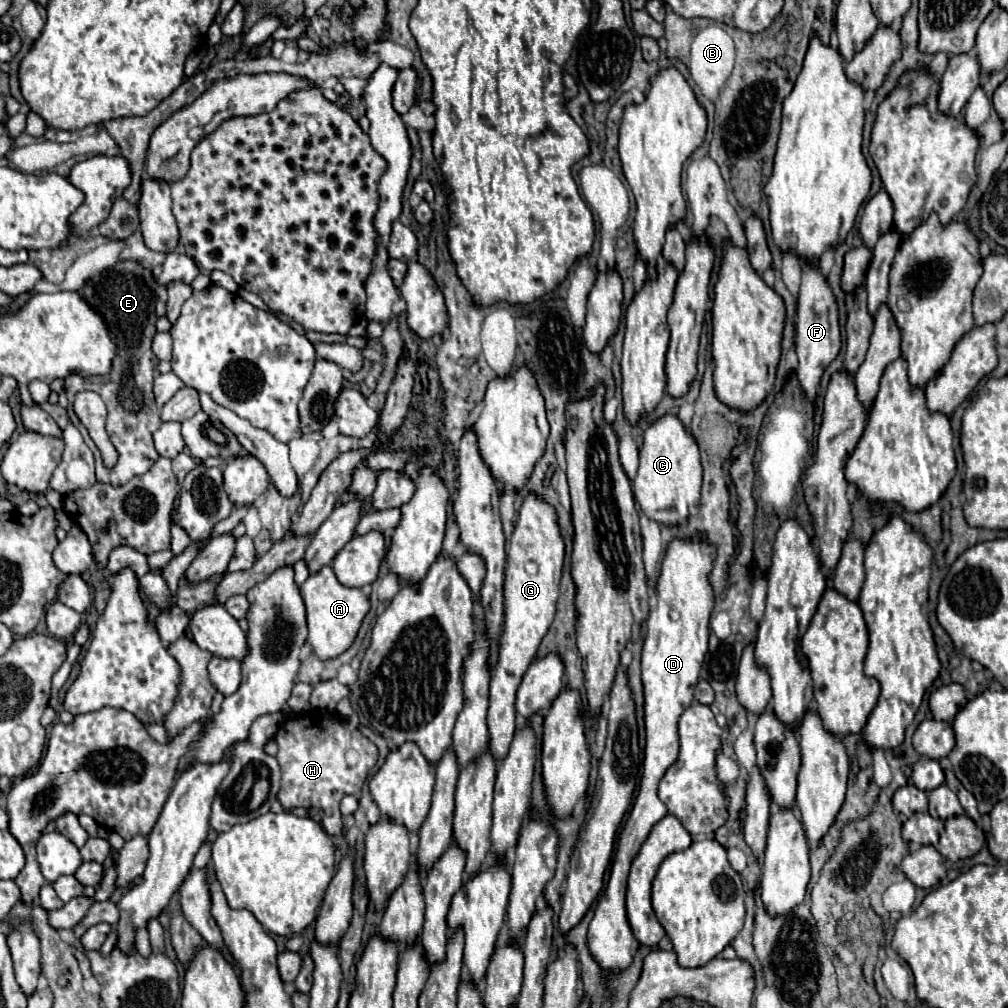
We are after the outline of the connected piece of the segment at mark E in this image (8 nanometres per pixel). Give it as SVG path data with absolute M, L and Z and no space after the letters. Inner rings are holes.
M118 260L112 268L90 278L86 282L86 286L80 290L82 298L90 304L90 308L104 318L108 332L110 332L114 344L118 346L118 352L114 356L110 374L106 374L102 378L96 378L96 376L84 378L84 376L72 374L66 378L66 394L70 400L68 416L70 416L72 424L80 430L88 448L94 452L96 480L112 484L112 486L122 486L128 480L132 480L134 476L148 472L152 468L152 464L156 462L156 458L160 456L152 442L152 434L156 432L156 426L160 426L160 414L158 414L154 394L152 394L152 372L158 362L152 352L152 340L156 336L156 320L158 320L156 286L158 286L158 282L154 280L152 270L148 266L144 266L136 260ZM80 390L94 390L106 402L106 408L108 408L106 432L108 432L112 444L116 446L116 450L120 452L120 460L118 460L116 468L112 468L112 470L108 470L102 464L96 444L88 436L86 426L78 420L78 416L72 410L72 400L74 400L76 392L80 392ZM124 398L128 398L128 410L124 406Z

